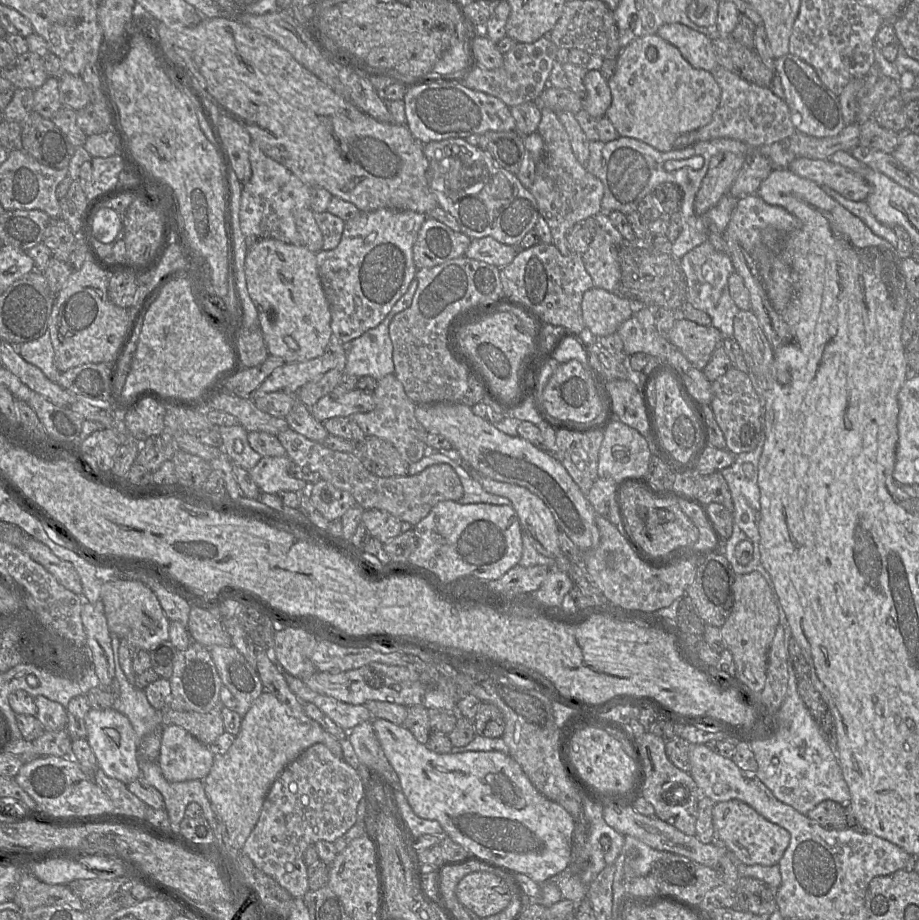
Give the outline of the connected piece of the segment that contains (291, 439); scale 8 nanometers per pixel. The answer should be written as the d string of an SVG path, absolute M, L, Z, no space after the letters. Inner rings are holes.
M293 429L280 432L278 440L285 448L290 460L301 468L319 473L321 479L335 487L348 491L356 504L367 509L386 511L402 522L415 526L441 501L459 501L464 494L459 476L448 464L435 464L413 476L378 477L362 464L357 453L333 451L323 444L312 441Z

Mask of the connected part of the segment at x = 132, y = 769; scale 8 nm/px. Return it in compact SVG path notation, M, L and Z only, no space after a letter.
M113 708L102 711L90 709L85 717L85 726L87 730L86 739L96 757L98 767L108 777L127 785L141 776L137 737L125 715Z

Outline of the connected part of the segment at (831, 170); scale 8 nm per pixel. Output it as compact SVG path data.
M796 157L787 169L819 186L830 187L848 200L864 201L870 193L869 184L859 174L829 159Z

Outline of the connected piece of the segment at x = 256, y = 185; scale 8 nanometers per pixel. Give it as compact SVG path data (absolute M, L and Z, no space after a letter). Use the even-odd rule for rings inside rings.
M251 143L249 151L252 176L247 183L243 183L240 201L240 228L246 237L246 245L261 239L271 238L292 245L302 245L302 240L295 224L295 215L301 209L310 209L309 187L300 181L287 168L266 156L257 144Z

